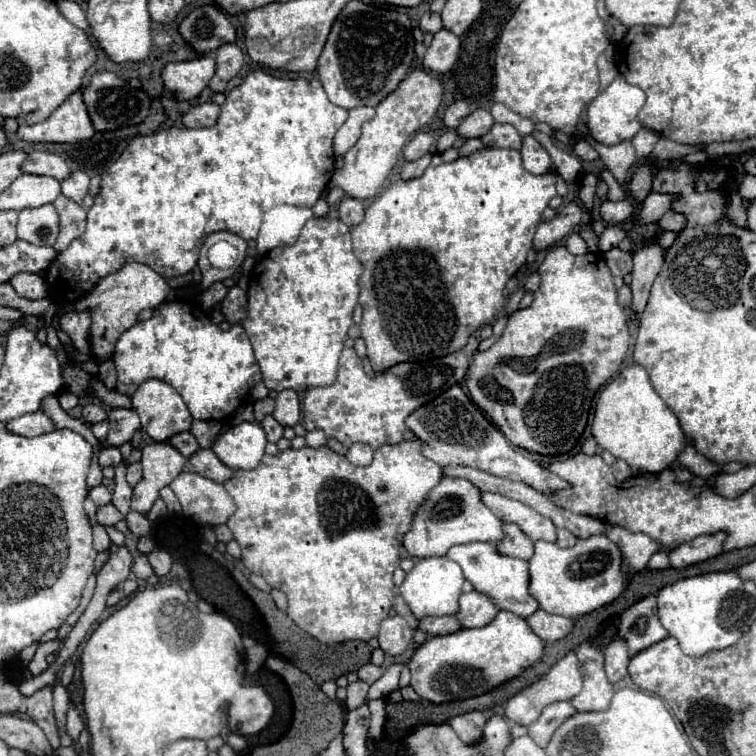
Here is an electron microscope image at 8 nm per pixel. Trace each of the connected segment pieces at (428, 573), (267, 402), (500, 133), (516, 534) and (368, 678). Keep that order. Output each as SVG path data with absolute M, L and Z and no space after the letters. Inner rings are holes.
M425 557L415 563L415 567L407 573L399 589L417 619L425 615L455 615L459 609L457 601L461 595L463 581L465 579L463 579L461 567L455 561L447 557Z
M265 397L265 399L259 399L255 401L255 421L261 423L265 415L271 415L275 409L275 401L271 397Z
M495 123L487 135L481 137L487 147L505 147L505 149L521 149L521 135L513 125Z
M505 523L503 529L505 529L505 539L499 541L497 549L503 555L511 555L511 557L529 561L533 555L533 541L527 539L527 535L515 523Z
M367 663L367 665L363 665L359 671L359 679L361 681L365 681L365 683L375 683L381 675L383 675L383 667L377 667L377 665L373 665L373 663Z

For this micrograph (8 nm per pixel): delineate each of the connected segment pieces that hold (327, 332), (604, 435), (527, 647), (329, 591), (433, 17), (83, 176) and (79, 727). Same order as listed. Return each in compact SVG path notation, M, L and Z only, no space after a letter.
M311 217L301 233L299 239L293 245L285 245L285 247L275 247L271 249L267 255L261 257L261 261L255 265L253 273L251 273L251 283L249 283L249 313L247 319L243 321L243 329L247 331L251 343L253 343L253 351L255 351L255 359L261 367L263 373L263 383L267 389L275 389L275 391L283 391L283 389L293 389L293 391L307 391L311 387L325 387L331 385L335 381L337 375L337 365L339 365L339 355L343 351L343 341L347 339L347 331L353 323L353 309L357 305L357 297L359 297L359 285L357 279L363 273L363 265L359 263L359 259L353 253L351 247L351 235L349 235L349 227L341 221L341 219L327 219L327 217Z
M629 365L599 393L591 433L601 449L627 461L637 475L671 467L685 445L685 435L675 413L657 395L641 365Z
M497 611L495 619L479 629L459 629L451 635L429 637L409 659L411 687L421 699L445 703L469 699L493 691L505 681L519 677L525 669L541 661L545 641L529 627L527 619L511 611Z
M407 439L403 443L397 445L389 445L385 443L383 447L379 447L375 451L375 457L371 461L371 465L367 467L355 467L347 461L345 455L339 455L335 451L331 451L329 447L303 447L299 451L295 449L287 449L281 451L279 455L265 455L263 461L259 463L257 469L253 471L235 471L235 475L225 483L225 489L229 491L229 495L233 497L237 511L233 513L233 517L227 521L227 527L231 529L235 541L241 547L241 561L243 565L251 571L261 575L273 589L281 589L287 595L287 615L289 619L303 629L305 633L309 633L311 637L319 639L321 643L333 645L333 643L343 643L343 641L351 641L351 639L359 639L359 641L369 641L373 637L377 637L379 633L379 623L383 619L387 619L389 609L393 605L395 599L395 585L393 585L393 571L399 567L399 559L401 559L401 549L403 549L403 535L411 529L411 521L413 515L417 511L417 507L421 507L423 499L427 499L427 493L431 487L435 487L441 477L443 477L443 469L441 465L437 465L435 461L427 459L421 449L423 449L423 441L421 439Z
M429 11L429 13L425 13L425 15L421 17L419 27L421 27L423 33L437 33L437 31L443 29L443 21L441 21L441 17L439 17L437 13L431 13L431 11Z
M75 171L61 181L61 193L75 203L83 201L83 197L87 195L87 189L89 189L89 175L83 171Z
M69 703L69 711L67 711L67 721L65 721L65 727L67 727L67 733L77 739L79 733L83 731L83 721L81 721L81 715L77 711L77 707L73 703Z

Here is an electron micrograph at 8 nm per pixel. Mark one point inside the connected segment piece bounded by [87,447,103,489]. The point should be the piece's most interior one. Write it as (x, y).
(95, 476)

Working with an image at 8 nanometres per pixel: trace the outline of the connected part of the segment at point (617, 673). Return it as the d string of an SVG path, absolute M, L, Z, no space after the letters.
M615 639L605 649L605 671L611 683L621 681L627 675L629 665L629 651L625 639Z

